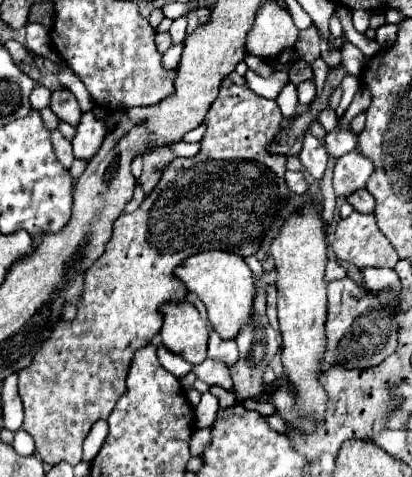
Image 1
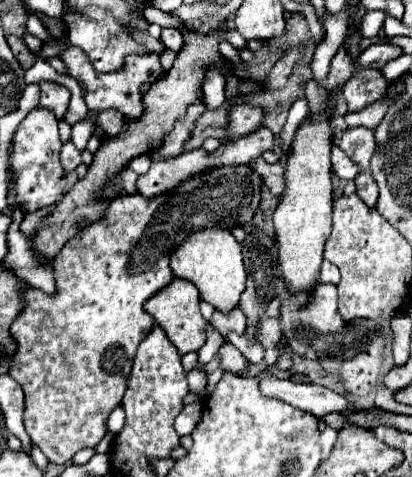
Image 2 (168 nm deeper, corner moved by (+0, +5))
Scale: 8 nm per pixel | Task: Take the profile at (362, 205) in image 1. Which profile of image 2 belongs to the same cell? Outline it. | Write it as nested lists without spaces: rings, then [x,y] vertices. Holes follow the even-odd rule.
[[[363,171],[357,179],[357,195],[361,197],[361,201],[369,207],[375,207],[377,203],[377,197],[379,197],[379,189],[377,189],[377,183],[373,179],[373,175],[369,171]]]

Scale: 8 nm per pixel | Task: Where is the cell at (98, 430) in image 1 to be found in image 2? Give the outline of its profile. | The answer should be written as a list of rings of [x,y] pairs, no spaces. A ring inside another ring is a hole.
[[[117,407],[117,409],[111,413],[111,417],[109,417],[109,421],[107,421],[107,427],[109,427],[109,431],[117,433],[117,431],[123,429],[123,425],[125,425],[125,411],[123,411],[123,407]]]

